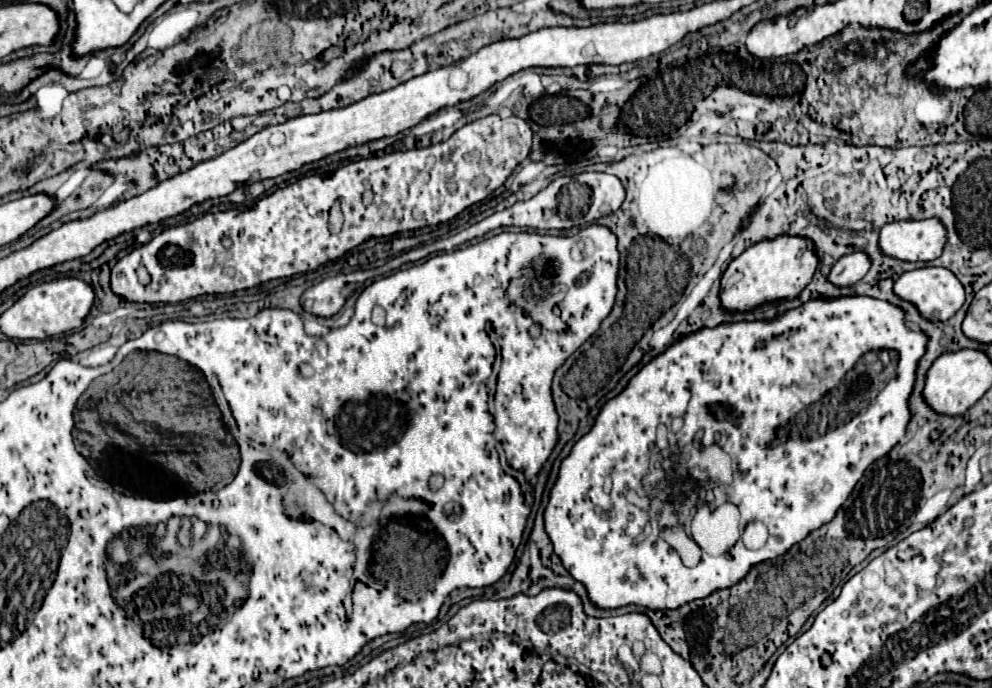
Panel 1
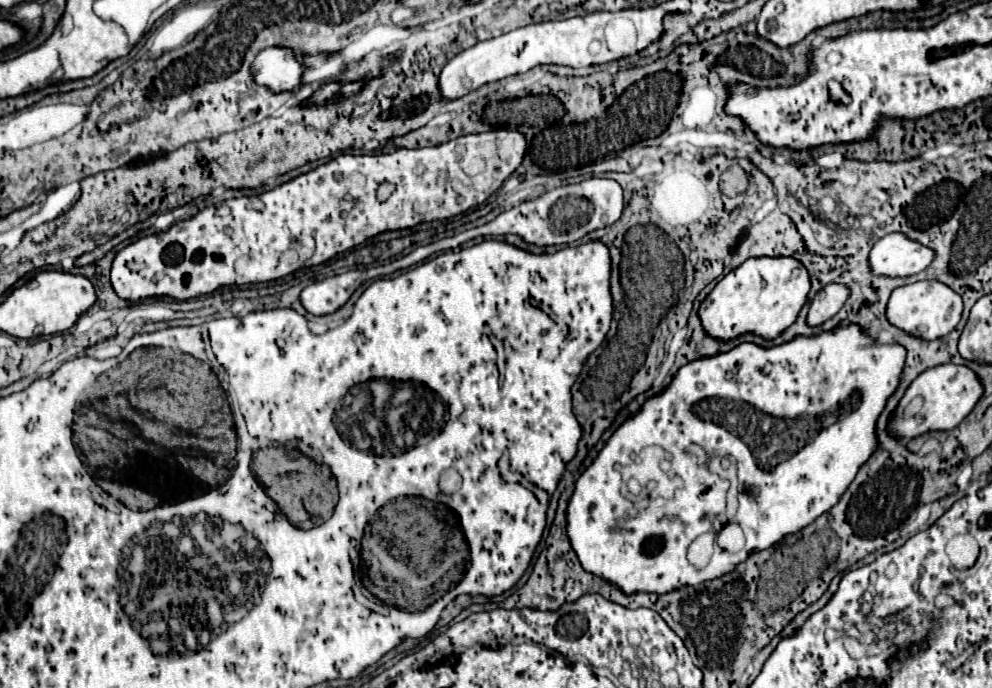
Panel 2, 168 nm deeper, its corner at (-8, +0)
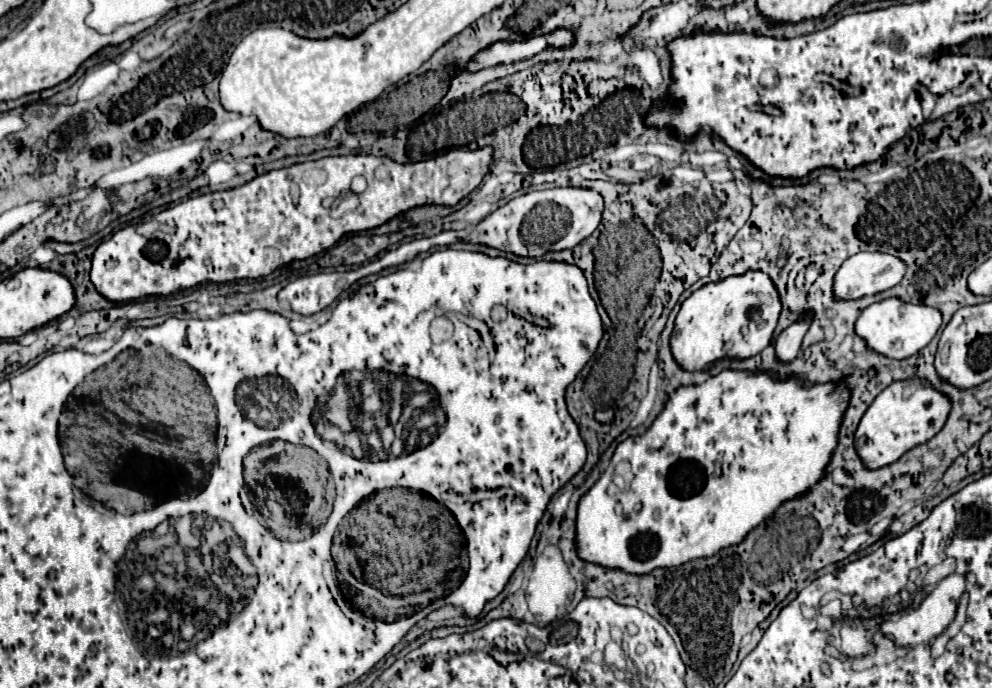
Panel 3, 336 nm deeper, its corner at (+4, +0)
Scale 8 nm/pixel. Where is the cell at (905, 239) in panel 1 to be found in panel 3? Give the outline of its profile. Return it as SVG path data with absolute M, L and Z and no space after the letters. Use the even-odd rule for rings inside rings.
M858 252L834 274L834 300L860 300L896 286L904 276L904 262L882 252Z

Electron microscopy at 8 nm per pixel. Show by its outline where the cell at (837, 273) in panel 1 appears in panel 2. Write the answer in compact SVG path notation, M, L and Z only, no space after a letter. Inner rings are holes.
M832 282L832 284L826 284L812 300L810 304L810 312L808 312L808 324L810 326L818 326L822 324L824 320L832 318L842 306L844 302L848 300L850 296L850 288L846 284L840 284L840 282Z

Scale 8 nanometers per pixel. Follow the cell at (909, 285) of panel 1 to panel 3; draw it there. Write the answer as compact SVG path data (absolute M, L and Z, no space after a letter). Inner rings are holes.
M886 298L882 302L868 306L858 316L854 332L866 342L866 348L870 348L872 352L884 354L894 360L904 360L920 352L924 346L928 346L930 340L936 336L940 324L942 316L940 312L936 312L936 308L928 308L922 304L904 304L896 298Z

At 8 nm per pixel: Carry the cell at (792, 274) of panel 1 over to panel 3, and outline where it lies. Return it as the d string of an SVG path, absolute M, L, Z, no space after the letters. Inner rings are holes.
M746 272L728 280L706 284L682 302L670 336L670 350L680 368L704 372L716 360L746 360L760 354L772 340L780 314L780 296L764 272Z

